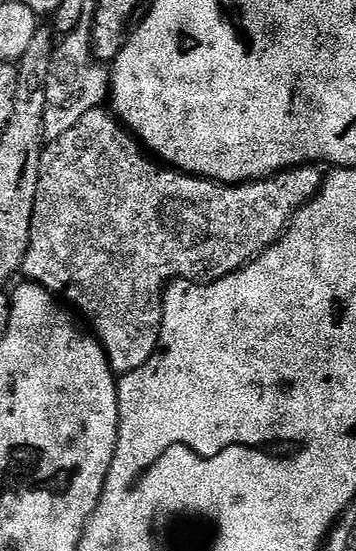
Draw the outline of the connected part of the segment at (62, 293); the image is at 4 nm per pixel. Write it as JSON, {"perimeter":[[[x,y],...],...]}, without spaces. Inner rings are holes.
{"perimeter":[[[102,107],[92,109],[70,131],[43,148],[40,187],[36,187],[36,207],[32,211],[32,235],[28,243],[28,255],[22,264],[22,273],[27,282],[43,285],[55,297],[65,299],[75,310],[78,308],[90,320],[89,328],[101,343],[102,350],[110,361],[110,368],[118,375],[131,373],[144,367],[158,351],[158,340],[162,334],[162,295],[166,286],[177,280],[195,283],[219,281],[228,274],[235,273],[237,269],[249,265],[259,253],[278,242],[278,238],[286,232],[291,219],[298,214],[299,209],[318,194],[323,180],[324,173],[318,165],[300,165],[297,169],[283,169],[272,177],[266,177],[262,181],[247,181],[245,185],[222,185],[218,181],[209,181],[207,177],[193,177],[190,173],[167,167],[155,160],[113,112]]]}

